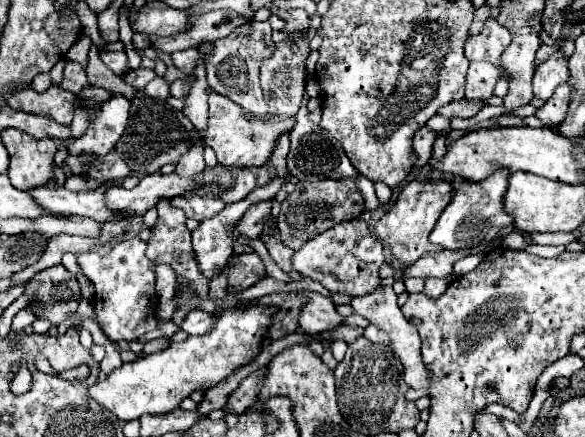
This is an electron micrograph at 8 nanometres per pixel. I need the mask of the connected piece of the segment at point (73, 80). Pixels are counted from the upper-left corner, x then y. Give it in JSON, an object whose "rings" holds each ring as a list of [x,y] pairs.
{"rings":[[[66,58],[66,66],[64,66],[64,80],[60,84],[60,88],[78,94],[82,89],[89,86],[85,68],[77,62]]]}

